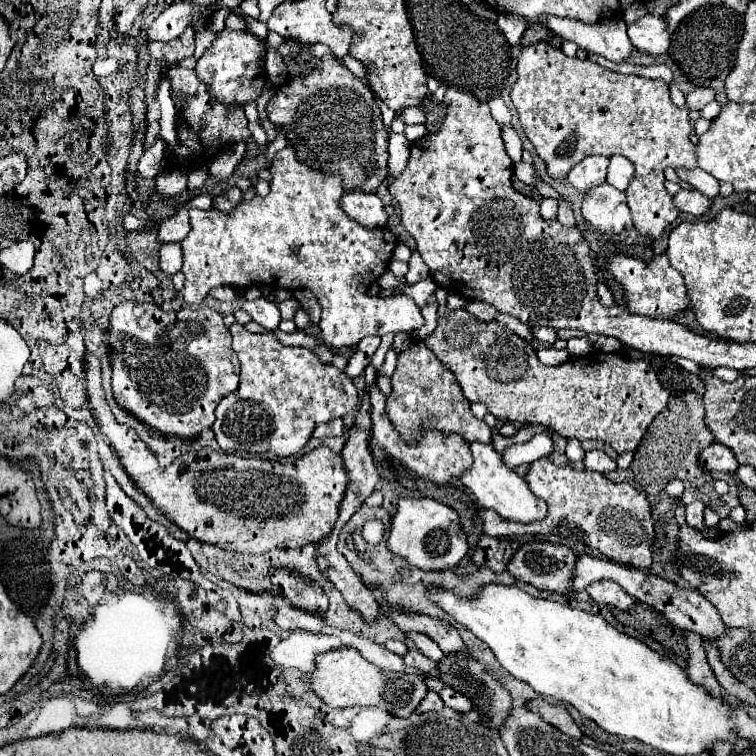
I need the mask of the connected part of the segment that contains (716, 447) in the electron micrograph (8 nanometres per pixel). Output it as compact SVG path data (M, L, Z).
M716 442L702 450L700 462L708 472L714 472L714 470L718 470L718 472L736 472L736 468L738 468L734 452L730 448L726 448L724 444L716 444Z

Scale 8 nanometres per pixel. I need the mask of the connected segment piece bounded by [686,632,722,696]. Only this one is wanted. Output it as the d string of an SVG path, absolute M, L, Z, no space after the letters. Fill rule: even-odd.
M686 632L686 646L688 646L688 668L686 668L688 678L694 684L700 684L700 686L712 690L710 694L720 696L722 688L720 688L718 680L714 678L714 672L706 660L702 636L696 632Z

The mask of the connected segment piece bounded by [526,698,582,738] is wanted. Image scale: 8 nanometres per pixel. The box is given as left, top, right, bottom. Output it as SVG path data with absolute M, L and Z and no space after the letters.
M534 698L534 700L526 702L526 708L530 712L538 712L544 722L558 728L560 732L564 732L564 734L568 734L572 738L582 738L582 730L574 724L570 714L562 706L552 706L552 704L544 702L542 698Z

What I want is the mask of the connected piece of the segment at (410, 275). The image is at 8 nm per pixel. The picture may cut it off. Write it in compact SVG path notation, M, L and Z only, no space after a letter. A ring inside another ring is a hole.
M418 252L412 254L412 258L410 258L408 264L410 264L410 268L408 268L406 276L404 276L408 280L408 284L414 284L414 282L420 282L420 280L428 278L428 266L424 264L424 260L420 258Z

